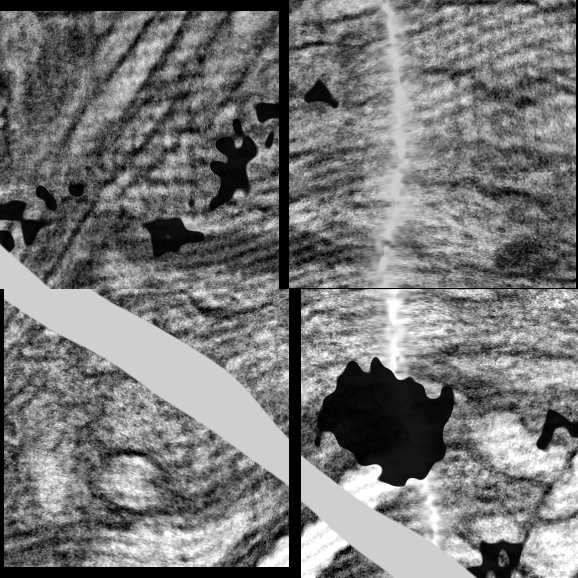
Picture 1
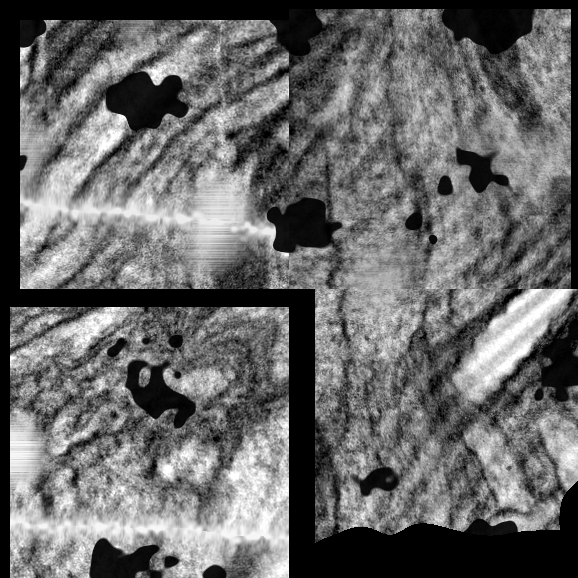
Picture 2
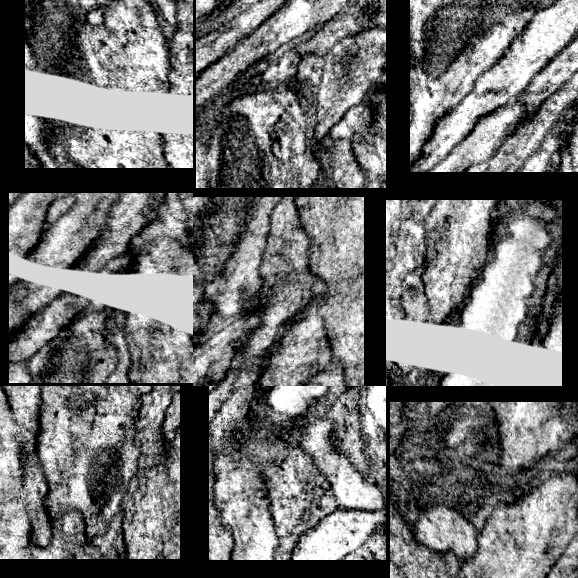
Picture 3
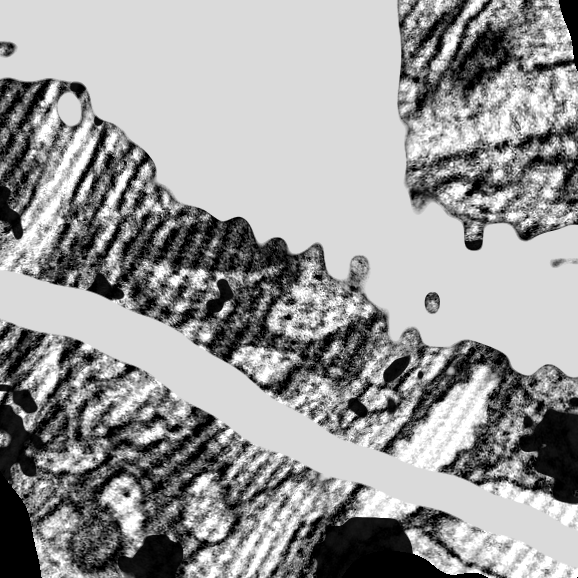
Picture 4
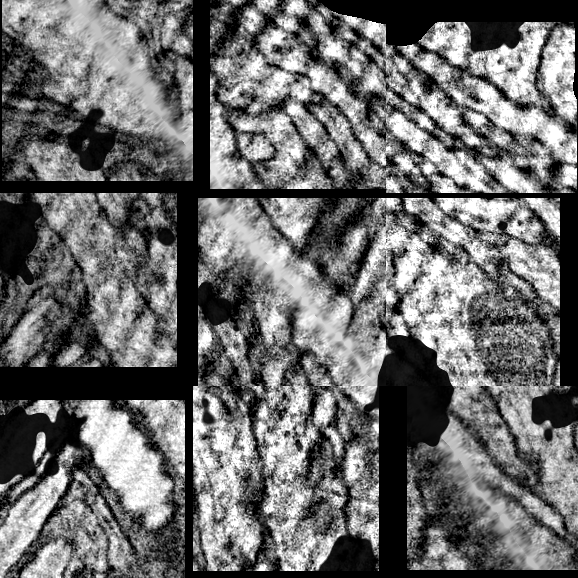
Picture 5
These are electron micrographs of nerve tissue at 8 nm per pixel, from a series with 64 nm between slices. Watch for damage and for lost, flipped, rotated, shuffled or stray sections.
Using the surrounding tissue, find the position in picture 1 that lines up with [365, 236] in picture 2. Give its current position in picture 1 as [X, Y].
[530, 35]

